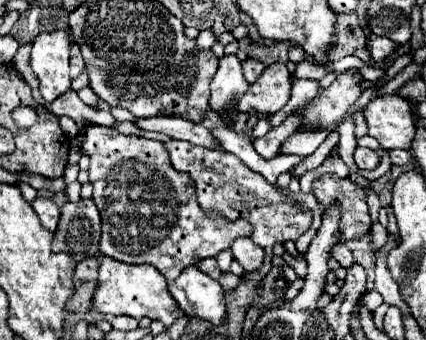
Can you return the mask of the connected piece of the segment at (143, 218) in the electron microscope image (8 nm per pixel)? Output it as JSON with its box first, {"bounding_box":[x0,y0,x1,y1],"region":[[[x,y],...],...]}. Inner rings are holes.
{"bounding_box":[82,125,252,281],"region":[[[88,125],[82,149],[90,155],[90,183],[94,185],[92,199],[102,217],[100,253],[114,257],[116,261],[134,265],[150,263],[166,277],[166,281],[172,281],[178,279],[184,267],[206,257],[216,257],[220,251],[228,249],[236,237],[252,233],[246,219],[228,223],[222,215],[216,215],[216,211],[202,211],[196,203],[196,185],[188,179],[188,175],[172,167],[162,141],[122,135],[114,127]]]}

